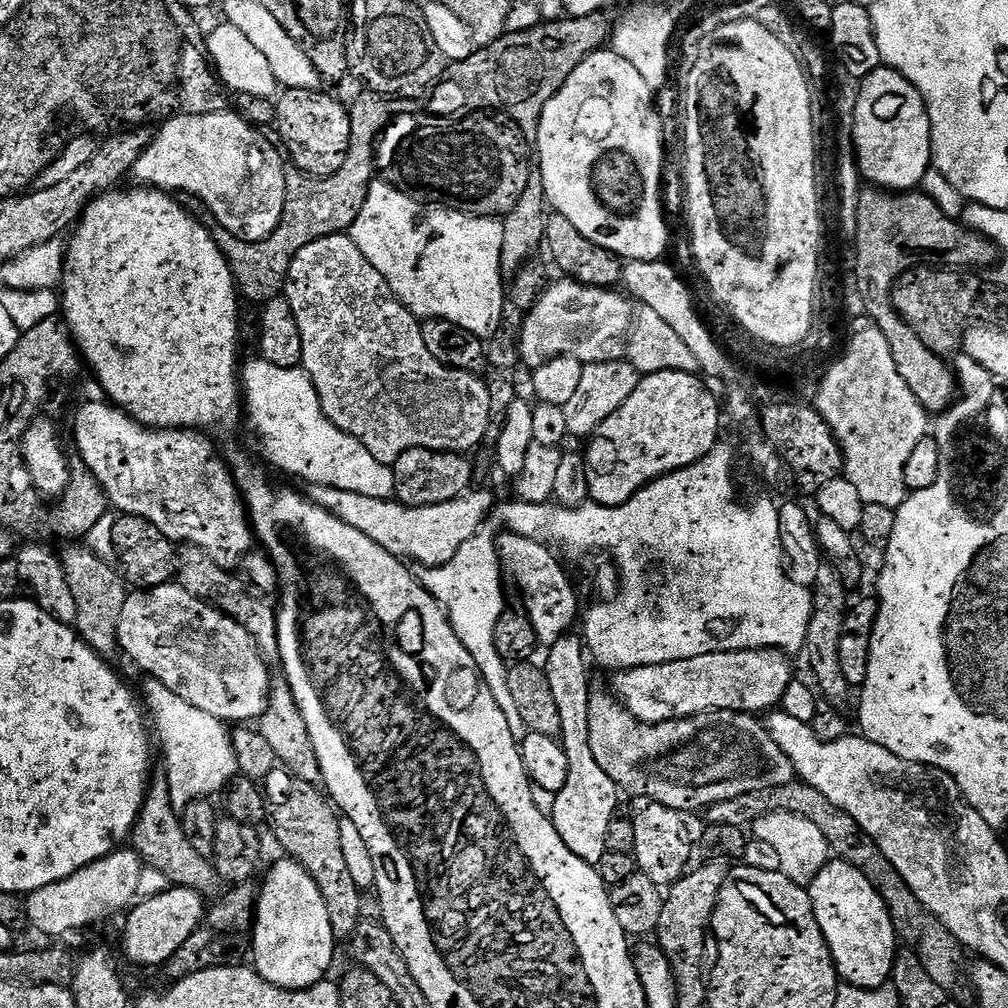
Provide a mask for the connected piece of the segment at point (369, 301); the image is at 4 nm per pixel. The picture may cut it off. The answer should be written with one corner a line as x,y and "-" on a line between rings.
351,235
327,236
310,242
310,246
306,246
292,259
283,295
287,296
290,302
290,310
294,310
298,334
302,334
302,367
314,382
314,390
318,394
326,418
330,418
330,422
334,422
338,430
358,438
358,442
362,442
362,446
366,446
366,450
370,450
370,454
374,454
378,462
391,466
399,456
406,454
406,450
415,448
425,448
431,452
468,454
471,453
471,448
485,443
484,435
490,426
490,390
487,383
475,372
463,372
457,368
446,367
442,362
438,362
438,358
434,358
434,354
430,354
430,350
426,350
426,342
422,342
421,321
412,315
412,311
401,300
396,299
386,278
382,278
382,274
374,270
366,254
362,254
362,250
358,250
358,246
352,241

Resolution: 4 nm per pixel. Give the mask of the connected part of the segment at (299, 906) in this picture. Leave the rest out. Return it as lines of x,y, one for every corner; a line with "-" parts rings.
283,859
269,870
264,884
259,885
250,945
251,963
266,982
297,992
329,975
338,938
334,926
330,926
330,910
326,910
326,898
322,898
318,882
314,882
299,861

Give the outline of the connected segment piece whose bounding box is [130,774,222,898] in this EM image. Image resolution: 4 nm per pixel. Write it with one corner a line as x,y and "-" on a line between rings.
167,775
151,777
148,793
144,796
144,804
140,807
140,816
132,828
130,844
140,855
141,861
151,871
153,868
154,871
161,872
169,880
167,882
169,885
189,888
205,898
215,897
221,891
222,881
211,859
198,854
198,851
190,846
190,840
186,838
181,813
172,807

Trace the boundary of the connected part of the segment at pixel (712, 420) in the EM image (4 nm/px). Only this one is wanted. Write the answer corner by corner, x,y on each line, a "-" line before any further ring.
656,372
653,376
646,376
641,379
639,386
634,390
634,394
630,394
630,398
626,398
626,402
622,402
622,406
618,406
618,410
614,410
614,414
610,414
610,418
606,418
606,422
602,422
602,426
598,426
598,430
593,432
587,441
587,444
589,443
588,452
583,453
583,458
586,462
586,482
590,482
591,503
610,506
611,508
622,506
626,502
630,502
630,498
634,498
634,494
638,494
638,490
642,490
650,482
658,479
659,476
664,476
667,472
674,470
682,470
686,466
698,462
706,454
710,454
710,450
715,448
721,439
720,416
722,420
722,404
721,401
720,404
716,401
715,394
703,382
705,383
699,375
690,372

